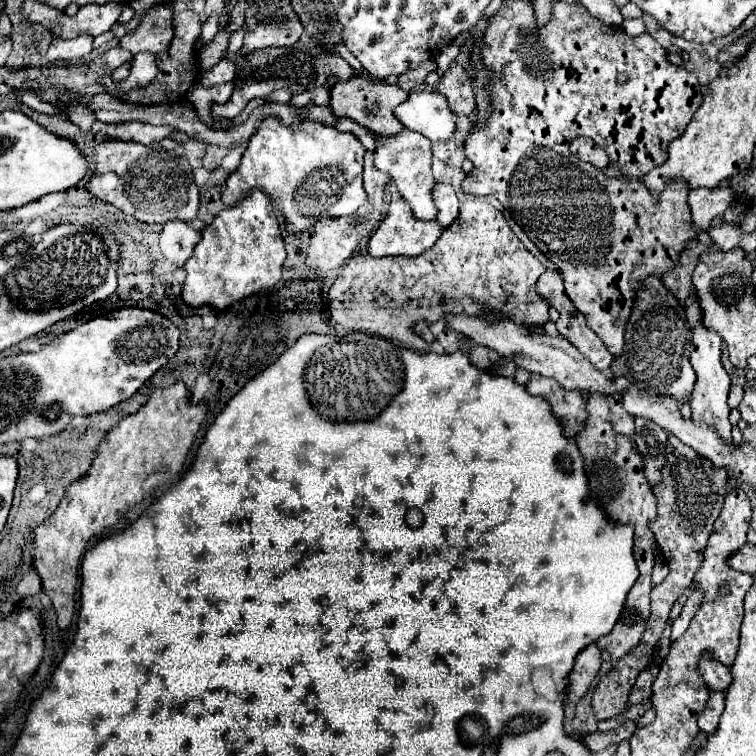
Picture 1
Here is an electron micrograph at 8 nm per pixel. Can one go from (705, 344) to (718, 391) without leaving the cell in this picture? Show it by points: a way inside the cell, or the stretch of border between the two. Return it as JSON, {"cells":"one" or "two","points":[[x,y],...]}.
{"cells":"one","points":[[716,386]]}

